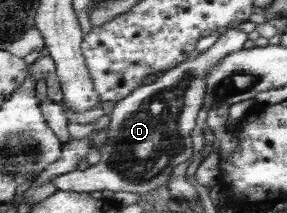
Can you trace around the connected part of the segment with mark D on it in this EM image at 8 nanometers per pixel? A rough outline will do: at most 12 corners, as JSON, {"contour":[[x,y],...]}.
{"contour":[[220,32],[116,102],[101,160],[57,191],[152,192],[192,158],[205,75],[243,49]]}

